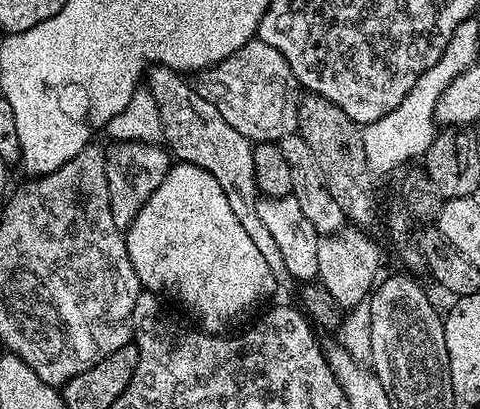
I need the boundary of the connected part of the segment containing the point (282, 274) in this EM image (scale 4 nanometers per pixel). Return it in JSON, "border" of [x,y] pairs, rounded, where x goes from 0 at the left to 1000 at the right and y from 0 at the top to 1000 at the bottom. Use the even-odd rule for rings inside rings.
{"border":[[[319,159],[304,181],[306,218],[315,220],[321,244],[329,244],[329,284],[338,284],[342,315],[338,337],[356,384],[429,411],[429,421],[438,421],[438,430],[454,440],[463,469],[471,469],[471,489],[479,489],[479,511],[485,513],[488,528],[496,528],[504,557],[513,557],[521,587],[538,604],[538,616],[546,616],[554,645],[563,645],[563,665],[571,665],[577,692],[598,692],[602,675],[596,643],[588,636],[588,614],[579,609],[579,594],[571,589],[563,557],[554,557],[554,548],[546,548],[546,535],[538,528],[527,350],[519,347],[513,333],[504,333],[504,323],[479,313],[479,303],[463,293],[454,264],[446,264],[438,244],[421,244],[406,208],[383,191],[390,188],[381,178],[350,161]]]}

